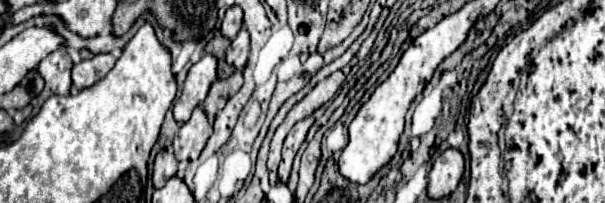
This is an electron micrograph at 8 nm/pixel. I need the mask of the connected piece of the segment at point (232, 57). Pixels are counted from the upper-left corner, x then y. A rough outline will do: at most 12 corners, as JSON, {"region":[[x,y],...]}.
{"region":[[248,31],[234,37],[226,61],[244,69],[250,51]]}

